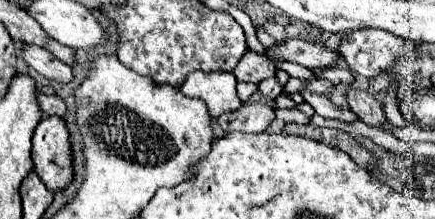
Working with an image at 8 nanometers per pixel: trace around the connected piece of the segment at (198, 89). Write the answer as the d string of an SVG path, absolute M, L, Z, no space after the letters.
M191 72L185 82L179 86L181 94L189 98L199 98L207 104L209 116L219 118L225 112L233 112L241 106L241 100L235 92L237 80L233 74L201 74Z

